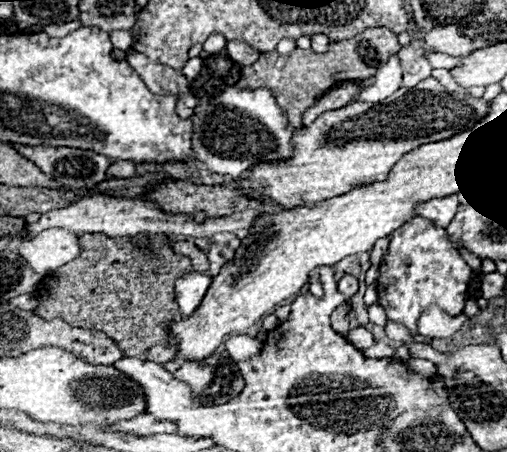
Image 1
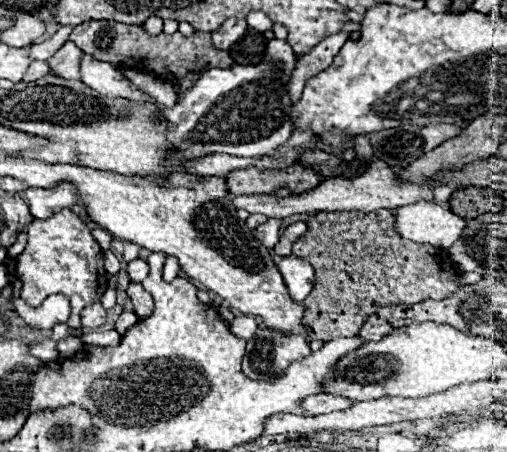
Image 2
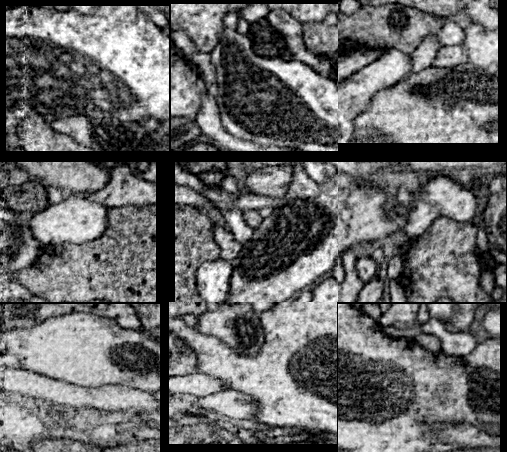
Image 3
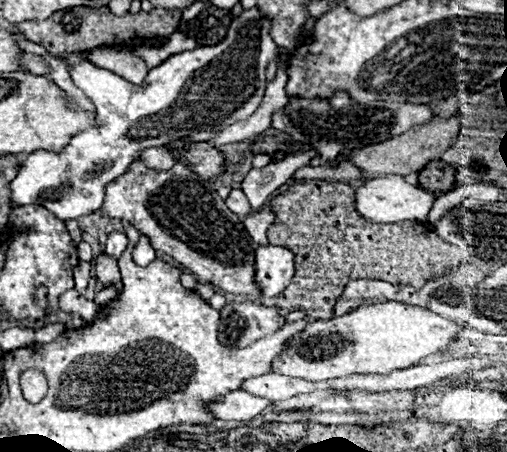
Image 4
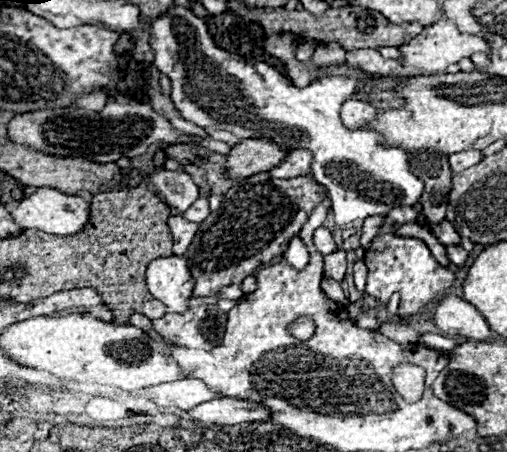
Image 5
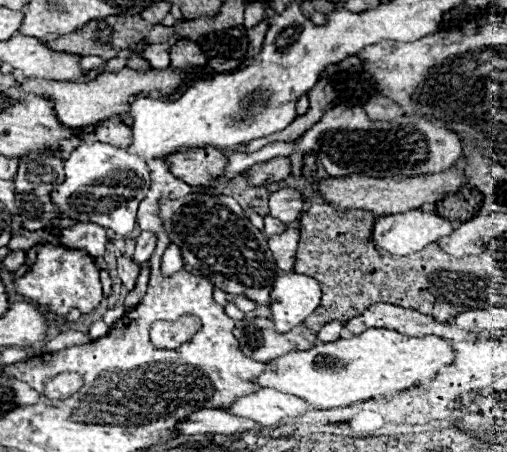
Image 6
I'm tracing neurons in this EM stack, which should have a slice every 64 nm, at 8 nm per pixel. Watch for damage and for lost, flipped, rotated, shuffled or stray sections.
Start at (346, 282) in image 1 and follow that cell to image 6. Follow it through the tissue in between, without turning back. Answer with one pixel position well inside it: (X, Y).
(145, 249)

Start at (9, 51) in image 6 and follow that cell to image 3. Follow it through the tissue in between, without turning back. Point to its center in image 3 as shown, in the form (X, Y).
(490, 48)

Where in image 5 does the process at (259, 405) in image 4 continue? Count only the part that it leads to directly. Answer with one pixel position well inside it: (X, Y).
(220, 411)

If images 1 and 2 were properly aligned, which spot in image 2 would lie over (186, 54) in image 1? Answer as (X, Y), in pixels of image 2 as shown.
(288, 35)

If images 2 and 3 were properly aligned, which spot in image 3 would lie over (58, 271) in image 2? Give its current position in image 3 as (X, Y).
(448, 275)

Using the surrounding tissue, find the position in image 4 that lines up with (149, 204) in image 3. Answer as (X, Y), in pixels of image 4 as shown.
(318, 184)

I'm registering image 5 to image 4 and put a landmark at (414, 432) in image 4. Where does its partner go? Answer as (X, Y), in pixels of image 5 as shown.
(30, 441)

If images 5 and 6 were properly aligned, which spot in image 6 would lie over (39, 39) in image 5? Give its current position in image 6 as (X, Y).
(429, 54)

